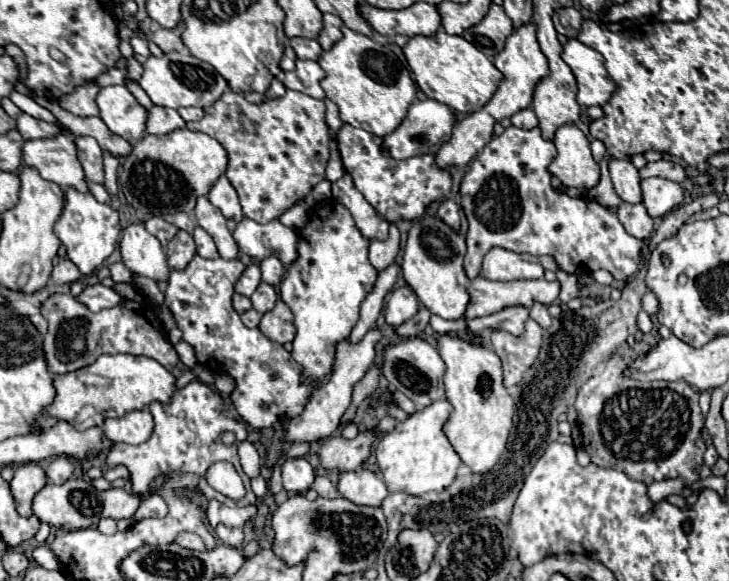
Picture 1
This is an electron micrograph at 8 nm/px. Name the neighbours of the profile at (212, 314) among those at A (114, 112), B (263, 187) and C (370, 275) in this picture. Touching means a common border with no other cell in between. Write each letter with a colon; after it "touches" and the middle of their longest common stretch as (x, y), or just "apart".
A: apart
B: apart
C: touches (302, 367)

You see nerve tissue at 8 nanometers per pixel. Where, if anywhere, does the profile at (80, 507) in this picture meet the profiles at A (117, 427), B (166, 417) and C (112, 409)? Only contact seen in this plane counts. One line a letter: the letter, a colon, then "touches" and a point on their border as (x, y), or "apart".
A: apart
B: touches (135, 496)
C: apart

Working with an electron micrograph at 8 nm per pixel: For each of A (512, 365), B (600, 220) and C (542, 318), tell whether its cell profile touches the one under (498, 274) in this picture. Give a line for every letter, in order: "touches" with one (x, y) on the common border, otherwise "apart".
A: apart
B: touches (508, 250)
C: apart

